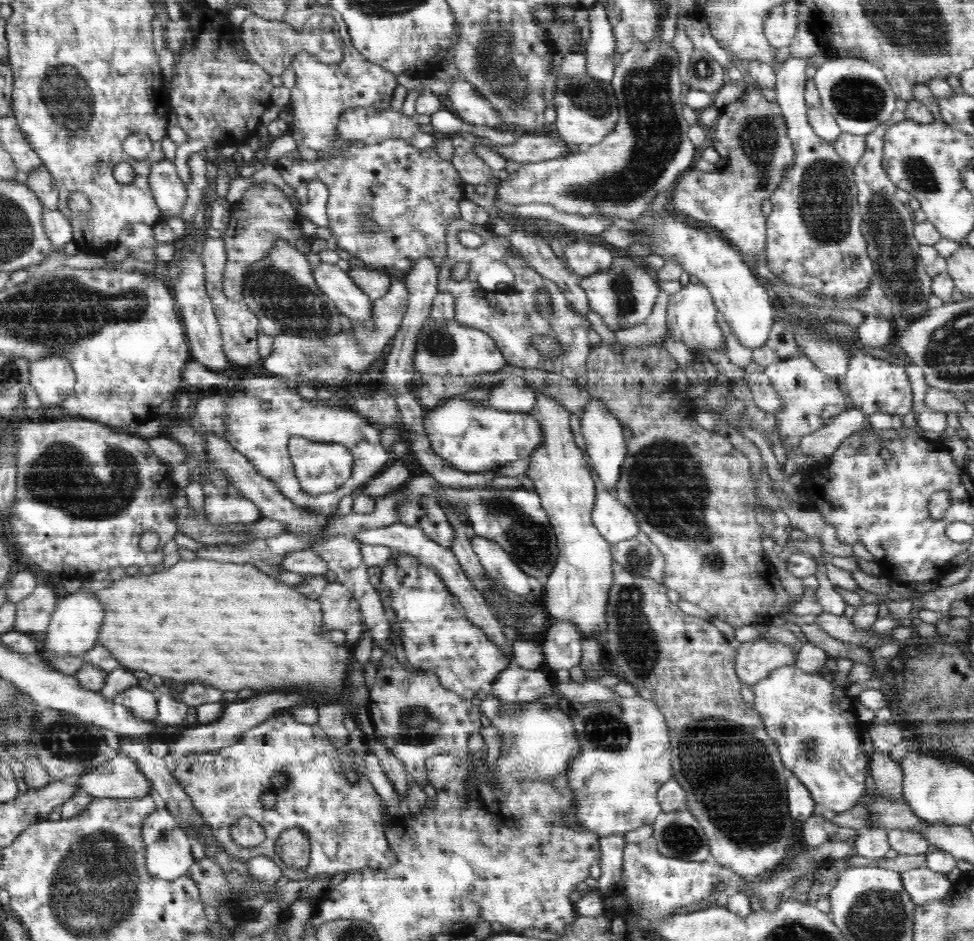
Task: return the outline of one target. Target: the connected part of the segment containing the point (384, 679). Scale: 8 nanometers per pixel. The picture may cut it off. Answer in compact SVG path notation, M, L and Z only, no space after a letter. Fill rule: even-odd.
M394 651L390 652L390 654L386 652L382 660L379 662L378 670L376 671L376 677L370 691L370 700L368 702L369 714L370 719L372 719L372 723L374 723L374 727L376 727L376 731L378 731L378 733L380 733L380 737L382 737L381 741L384 743L384 746L386 746L388 750L391 750L392 754L394 754L396 758L399 758L404 763L405 769L410 776L410 781L415 782L420 788L423 789L428 783L425 773L425 760L429 759L431 756L438 754L451 754L452 756L457 756L458 758L463 758L466 754L469 754L467 742L470 738L470 735L472 735L476 731L480 731L482 727L480 721L481 712L479 711L479 705L475 700L462 698L459 694L456 694L455 692L444 688L440 684L439 677L435 674L435 672L416 670L415 672L422 672L421 675L420 673L416 674L404 668L404 666L400 665L399 662L400 660L396 658L396 654Z

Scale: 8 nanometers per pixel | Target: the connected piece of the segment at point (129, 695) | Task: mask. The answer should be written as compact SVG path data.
M140 685L123 690L113 702L131 710L136 718L144 722L158 719L157 694L145 690Z

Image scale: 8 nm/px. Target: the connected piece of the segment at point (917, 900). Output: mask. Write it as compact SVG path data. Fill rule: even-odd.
M916 868L901 874L904 890L917 906L940 900L951 891L953 883L944 874L928 868Z

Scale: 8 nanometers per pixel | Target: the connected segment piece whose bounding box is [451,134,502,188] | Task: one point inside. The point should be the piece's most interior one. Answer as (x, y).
(473, 171)

